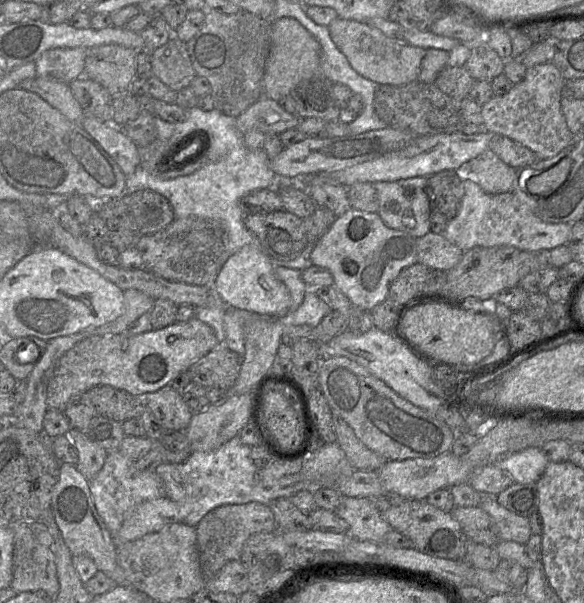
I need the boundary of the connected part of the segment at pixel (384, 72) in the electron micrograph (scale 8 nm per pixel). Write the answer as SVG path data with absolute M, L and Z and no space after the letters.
M337 17L327 27L336 47L361 76L381 85L402 85L418 80L426 49L387 37L371 25L355 20Z

